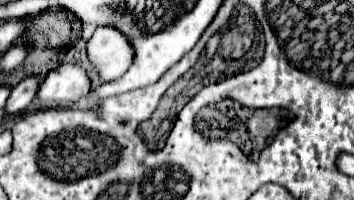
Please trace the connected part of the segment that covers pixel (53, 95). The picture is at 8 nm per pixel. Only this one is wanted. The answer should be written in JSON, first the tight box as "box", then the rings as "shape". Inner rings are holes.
{"box":[36,64,90,102],"shape":[[[60,64],[40,84],[36,98],[40,102],[76,102],[90,92],[86,70],[76,64]]]}

